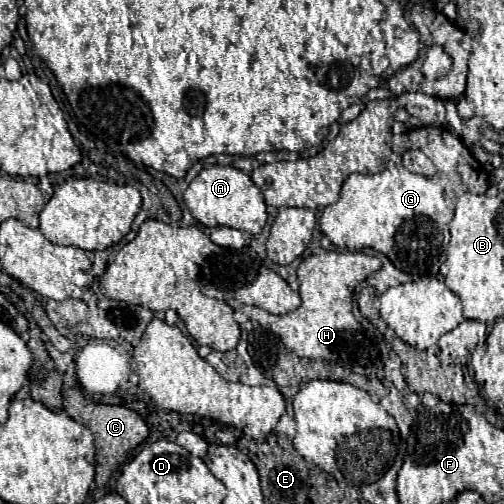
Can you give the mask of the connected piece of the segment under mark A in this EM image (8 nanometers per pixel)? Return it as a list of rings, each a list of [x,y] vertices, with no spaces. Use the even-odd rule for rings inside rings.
[[[213,165],[205,167],[183,191],[185,205],[189,207],[191,215],[201,221],[205,227],[219,227],[227,225],[245,233],[259,233],[267,223],[267,205],[263,201],[261,191],[251,181],[251,177],[231,165]]]

